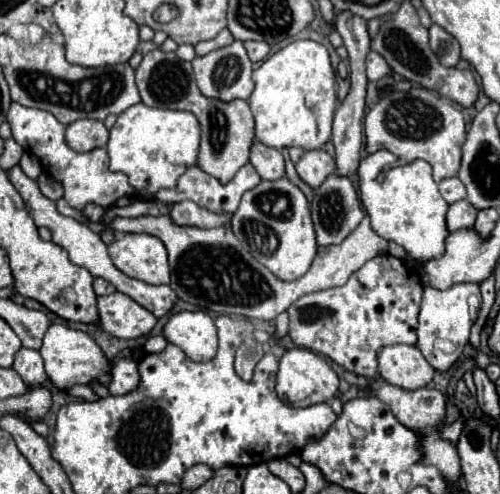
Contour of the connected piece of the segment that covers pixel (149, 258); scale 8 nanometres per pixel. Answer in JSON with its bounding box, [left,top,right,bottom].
[109,234,169,284]

